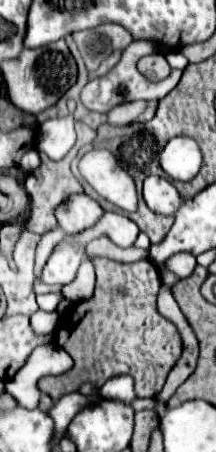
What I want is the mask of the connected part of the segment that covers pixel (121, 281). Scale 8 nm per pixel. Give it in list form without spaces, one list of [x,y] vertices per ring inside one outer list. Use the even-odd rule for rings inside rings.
[[[94,258],[96,268],[96,290],[90,300],[84,300],[70,308],[56,332],[56,342],[62,346],[74,360],[74,368],[60,376],[46,376],[38,382],[40,390],[50,394],[54,400],[60,400],[64,394],[76,392],[82,384],[94,384],[102,388],[108,378],[128,374],[134,378],[134,392],[138,398],[154,398],[166,382],[168,372],[176,364],[182,352],[182,338],[174,324],[160,316],[156,310],[156,294],[160,288],[158,268],[150,260],[138,260],[132,264],[120,264],[106,258]]]

